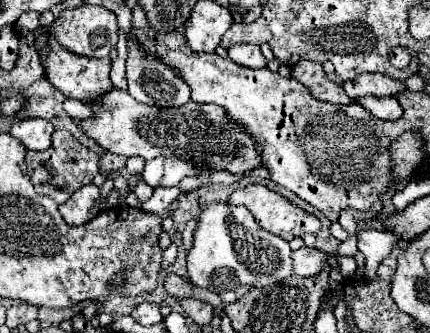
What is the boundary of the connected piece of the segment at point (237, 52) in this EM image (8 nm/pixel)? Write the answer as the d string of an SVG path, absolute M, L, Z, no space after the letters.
M236 44L228 50L228 58L246 68L264 68L266 60L256 44Z

